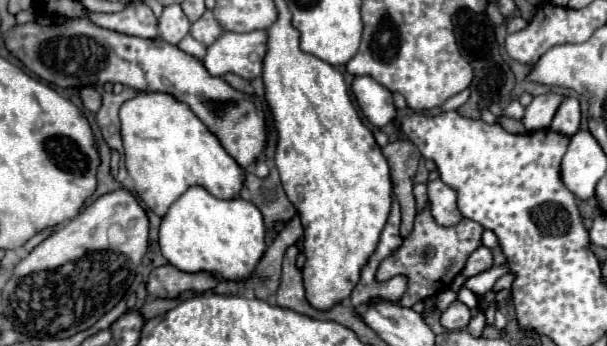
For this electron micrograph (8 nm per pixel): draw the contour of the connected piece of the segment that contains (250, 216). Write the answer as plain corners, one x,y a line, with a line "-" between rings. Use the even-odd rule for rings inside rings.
191,186
169,208
167,216
161,220
159,246
161,246
161,252
167,258
167,262
173,264
175,268
179,268
181,272
211,272
217,280
247,282
267,250
265,234
267,234
267,228
265,228
261,212
259,212
259,208
255,208
255,204
251,204
243,198
219,200
219,198
211,196
205,188

